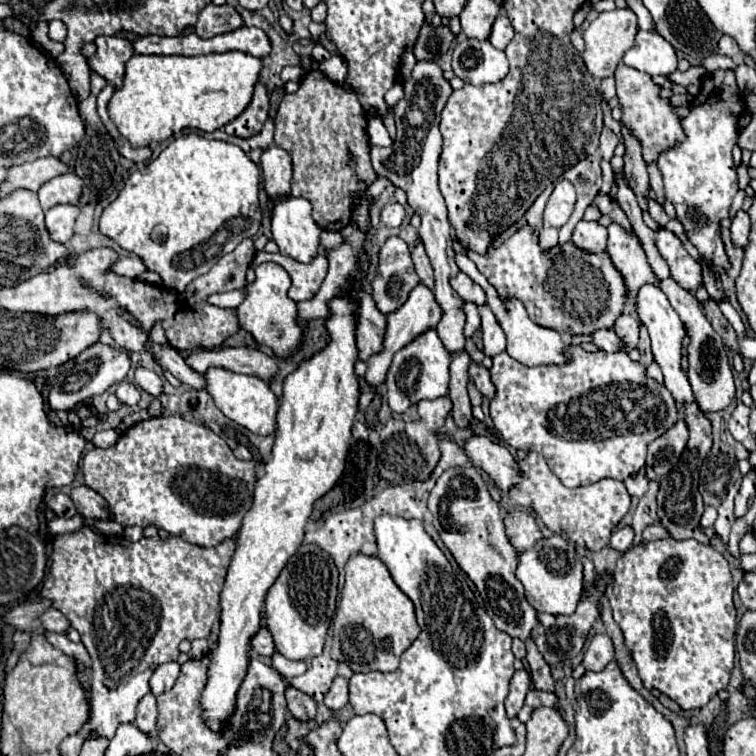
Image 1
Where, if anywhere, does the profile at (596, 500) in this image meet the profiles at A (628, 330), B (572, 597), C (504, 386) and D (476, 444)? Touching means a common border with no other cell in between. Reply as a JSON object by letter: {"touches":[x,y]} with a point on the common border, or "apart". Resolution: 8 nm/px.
{"A":"apart","B":{"touches":[566,538]},"C":{"touches":[561,481]},"D":{"touches":[519,475]}}

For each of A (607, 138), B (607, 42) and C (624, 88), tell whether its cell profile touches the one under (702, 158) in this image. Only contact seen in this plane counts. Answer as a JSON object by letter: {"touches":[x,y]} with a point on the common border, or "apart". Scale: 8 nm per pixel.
{"A":"apart","B":"apart","C":{"touches":[675,144]}}

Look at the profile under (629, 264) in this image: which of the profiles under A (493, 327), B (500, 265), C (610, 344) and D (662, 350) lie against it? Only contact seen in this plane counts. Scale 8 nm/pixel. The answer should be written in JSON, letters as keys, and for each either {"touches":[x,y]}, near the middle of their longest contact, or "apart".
{"A":"apart","B":{"touches":[618,272]},"C":"apart","D":{"touches":[642,285]}}

